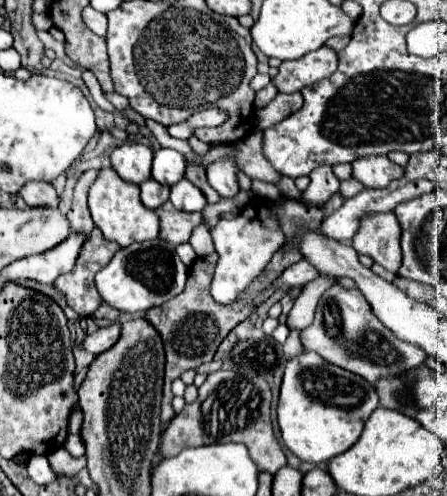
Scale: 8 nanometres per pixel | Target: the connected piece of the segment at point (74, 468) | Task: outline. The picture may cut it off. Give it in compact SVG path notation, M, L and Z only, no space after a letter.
M59 447L57 451L53 451L47 459L49 459L51 469L55 471L55 475L57 475L59 479L61 479L61 477L75 477L75 475L85 467L85 463L87 463L85 457L81 457L81 459L71 457L71 455L65 451L65 447Z

